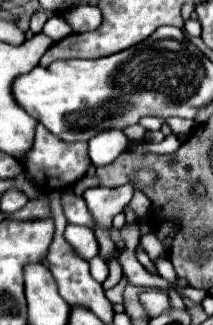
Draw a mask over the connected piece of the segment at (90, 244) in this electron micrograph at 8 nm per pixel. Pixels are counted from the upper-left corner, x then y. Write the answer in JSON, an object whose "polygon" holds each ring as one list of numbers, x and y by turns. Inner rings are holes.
{"polygon":[[67,224,63,238,73,246,73,252,77,256,83,256,83,260,91,260,99,254,99,244,95,240,95,234,87,226,75,226]]}

